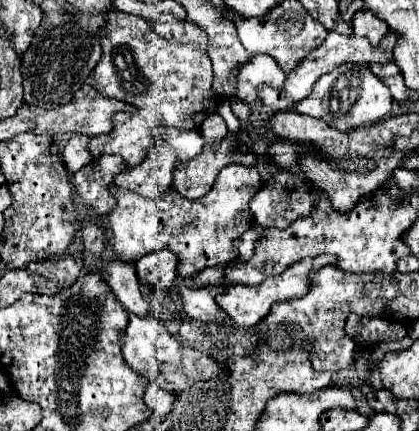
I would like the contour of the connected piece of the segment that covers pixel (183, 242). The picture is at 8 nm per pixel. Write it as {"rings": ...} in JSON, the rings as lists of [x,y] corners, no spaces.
{"rings":[[[226,165],[218,177],[216,185],[198,201],[188,201],[170,193],[162,199],[146,199],[134,191],[110,185],[116,197],[116,207],[108,215],[108,237],[120,261],[132,263],[142,255],[156,249],[170,249],[178,257],[178,273],[182,277],[192,277],[198,271],[214,265],[228,263],[238,257],[232,247],[234,239],[246,233],[254,225],[254,215],[250,215],[248,201],[262,187],[262,177],[256,167]]]}

